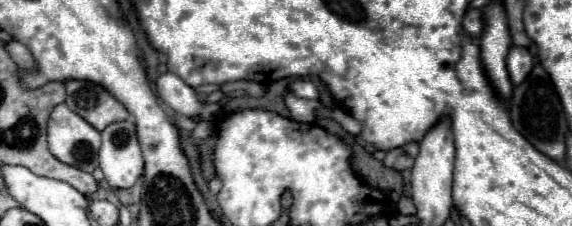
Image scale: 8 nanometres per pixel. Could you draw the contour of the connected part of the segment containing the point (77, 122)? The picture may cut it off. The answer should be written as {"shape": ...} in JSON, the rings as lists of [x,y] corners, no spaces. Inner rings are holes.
{"shape":[[[65,104],[53,108],[47,124],[51,154],[71,166],[85,172],[93,172],[97,162],[97,150],[101,146],[101,134],[89,126],[81,116],[73,114]]]}

